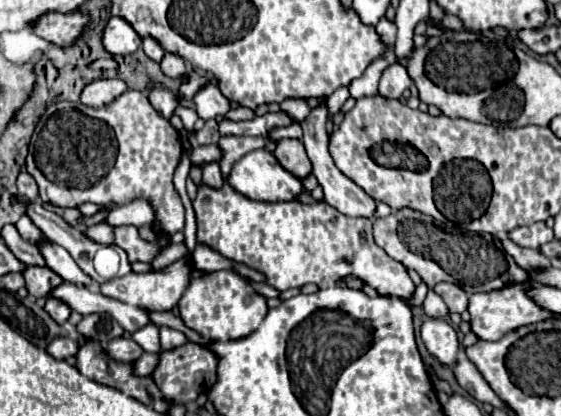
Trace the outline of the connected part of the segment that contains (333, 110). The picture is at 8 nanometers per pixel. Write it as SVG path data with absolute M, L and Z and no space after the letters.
M340 87L332 95L327 97L326 105L328 108L328 116L326 122L326 130L329 136L333 131L333 116L339 112L340 108L343 106L343 104L349 97L350 93L348 87Z

